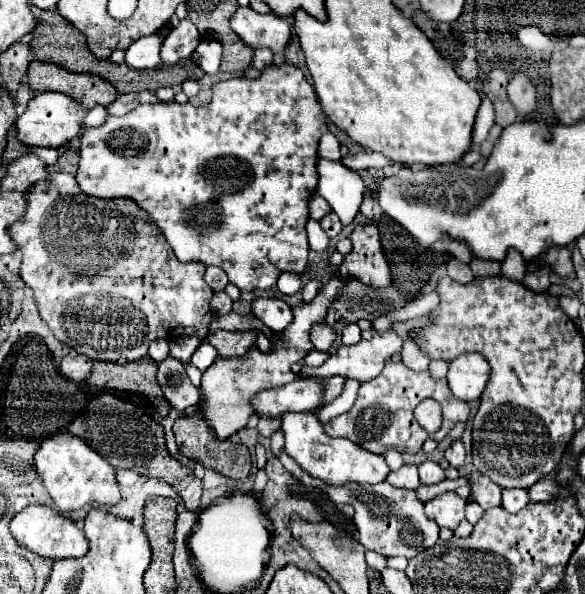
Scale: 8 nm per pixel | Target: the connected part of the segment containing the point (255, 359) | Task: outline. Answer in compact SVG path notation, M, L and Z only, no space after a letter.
M330 279L314 297L314 301L304 303L300 307L294 307L294 321L286 327L286 331L280 333L282 343L274 343L272 345L272 353L268 355L260 355L260 351L254 347L252 351L248 351L248 355L244 357L232 357L232 359L224 359L218 357L204 373L202 373L202 383L200 383L200 407L202 407L202 417L208 423L208 427L214 431L216 439L224 441L230 435L238 433L240 429L246 427L248 417L254 413L250 409L250 399L254 397L254 393L264 391L264 389L272 389L272 387L280 387L286 385L290 381L296 379L296 375L292 373L290 365L300 361L304 357L304 353L308 353L312 347L310 343L310 329L312 325L320 323L326 319L326 311L328 305L336 299L340 299L340 289L342 289L342 281L340 279Z

